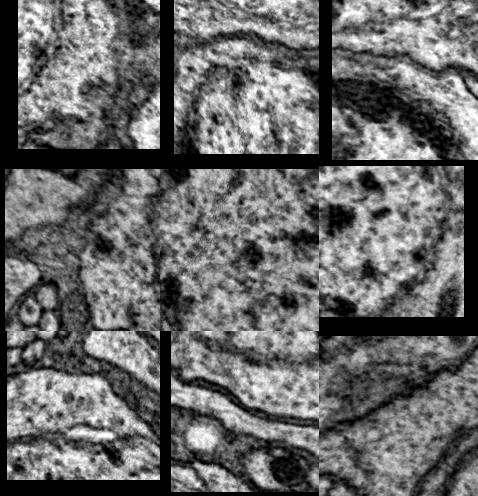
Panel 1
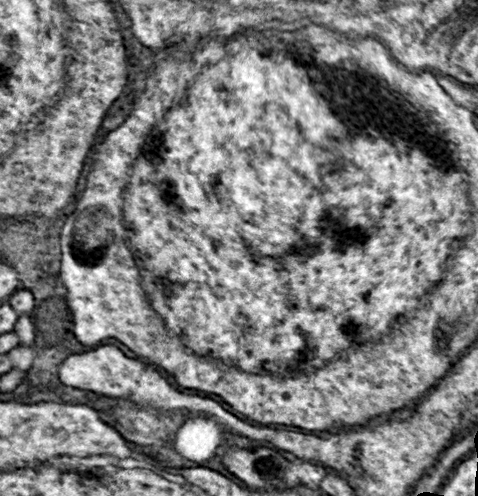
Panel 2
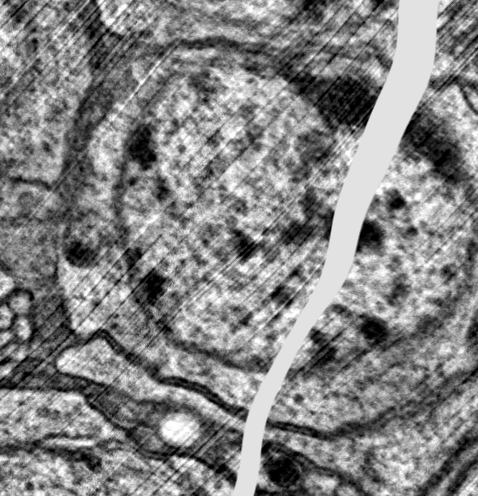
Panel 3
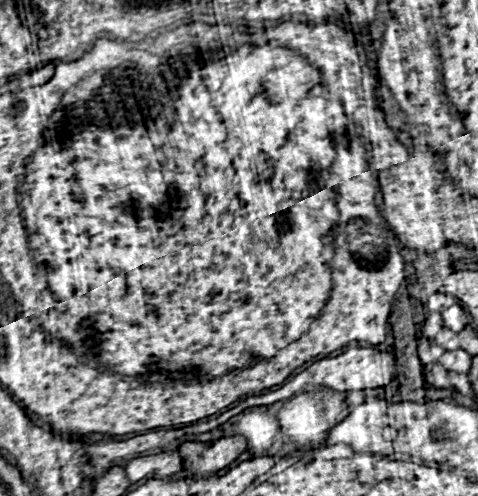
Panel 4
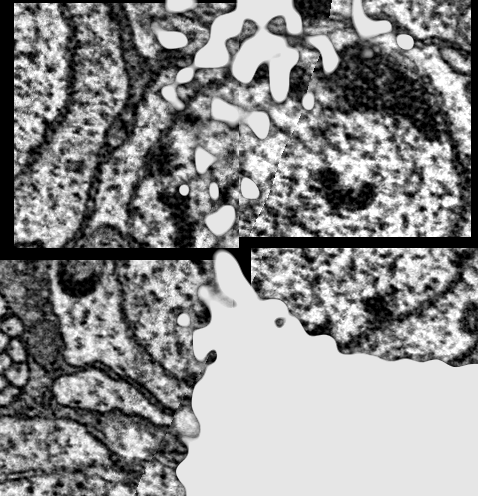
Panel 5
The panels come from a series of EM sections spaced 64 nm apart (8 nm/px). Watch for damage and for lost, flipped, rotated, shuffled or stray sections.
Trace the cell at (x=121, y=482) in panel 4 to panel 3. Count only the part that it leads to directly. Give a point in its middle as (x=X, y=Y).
(x=348, y=493)

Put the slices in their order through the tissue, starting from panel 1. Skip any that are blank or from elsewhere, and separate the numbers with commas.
1, 3, 2, 5, 4

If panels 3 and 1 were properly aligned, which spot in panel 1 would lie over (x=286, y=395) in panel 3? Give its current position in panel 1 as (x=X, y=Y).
(x=290, y=388)

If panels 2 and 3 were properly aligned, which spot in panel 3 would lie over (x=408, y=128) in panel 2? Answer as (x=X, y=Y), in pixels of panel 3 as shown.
(x=422, y=134)

